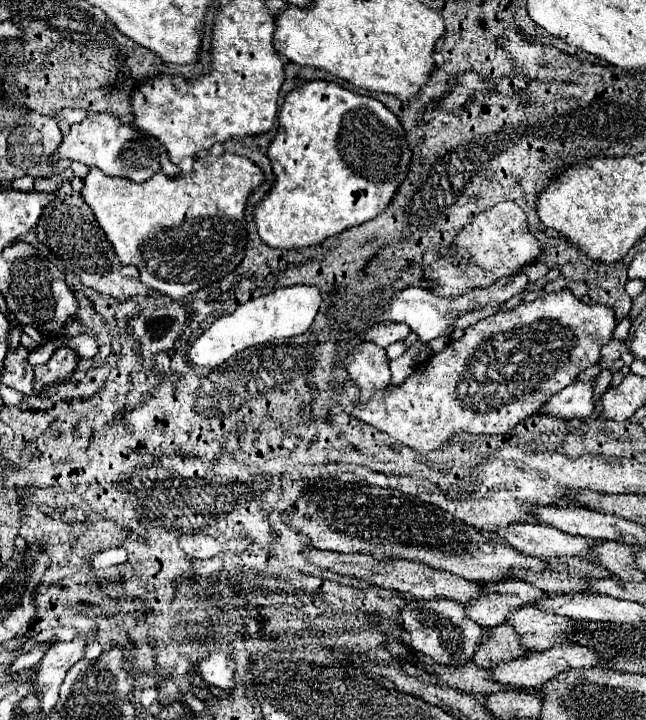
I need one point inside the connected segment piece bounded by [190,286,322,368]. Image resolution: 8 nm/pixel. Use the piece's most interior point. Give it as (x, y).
(286, 312)

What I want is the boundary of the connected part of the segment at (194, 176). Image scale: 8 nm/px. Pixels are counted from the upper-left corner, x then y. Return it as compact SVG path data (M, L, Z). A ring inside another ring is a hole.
M224 152L222 156L208 154L194 160L192 172L188 174L170 178L158 172L156 176L152 176L152 180L146 180L142 184L124 180L124 178L110 178L104 172L92 168L90 174L84 178L82 196L86 204L92 206L96 220L100 228L104 228L120 262L134 264L140 272L140 280L152 290L164 296L170 296L174 300L180 300L200 288L206 288L222 280L242 262L244 258L242 232L244 232L244 244L248 238L244 208L246 208L248 196L262 182L264 182L264 174L260 166L256 166L252 160L244 156Z

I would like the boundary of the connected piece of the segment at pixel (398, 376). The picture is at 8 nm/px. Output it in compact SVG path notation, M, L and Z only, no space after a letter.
M418 340L418 342L416 342L410 350L406 350L402 356L390 360L390 370L392 370L392 382L390 382L390 388L400 386L400 384L412 374L412 370L414 370L414 362L412 362L414 354L420 352L422 348L428 348L428 346L430 346L430 344L422 344L422 342Z

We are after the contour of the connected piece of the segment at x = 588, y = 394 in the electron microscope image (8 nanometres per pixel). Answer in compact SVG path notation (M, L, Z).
M574 382L568 388L560 390L556 396L540 408L542 416L552 416L558 420L570 420L570 418L586 418L592 414L594 404L592 404L592 382Z

